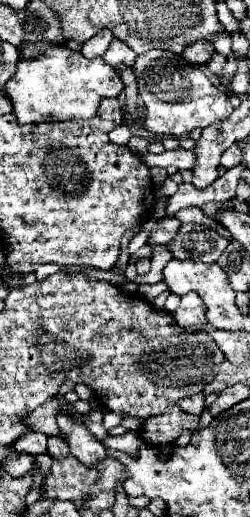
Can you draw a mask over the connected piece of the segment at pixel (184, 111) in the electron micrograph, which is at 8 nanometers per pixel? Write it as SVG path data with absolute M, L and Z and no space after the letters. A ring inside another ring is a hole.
M149 50L143 56L139 56L133 64L135 76L137 76L137 88L139 88L139 98L143 102L145 108L145 118L143 118L143 126L159 136L187 136L193 128L205 128L213 122L219 122L223 118L227 118L233 112L233 106L229 102L229 96L225 92L221 92L219 88L215 88L207 76L199 70L199 66L187 65L183 68L179 56L173 56L167 50Z

